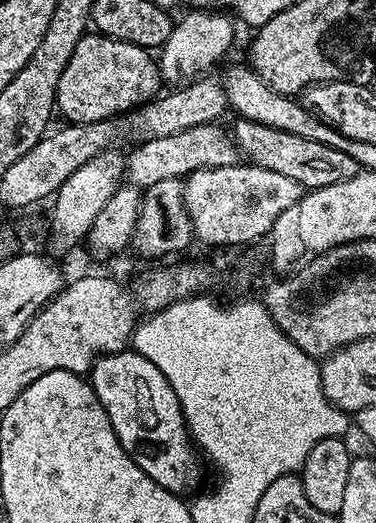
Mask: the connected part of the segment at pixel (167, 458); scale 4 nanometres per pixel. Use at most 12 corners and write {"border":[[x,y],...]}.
{"border":[[127,349],[88,382],[128,457],[166,491],[199,456],[168,377]]}

